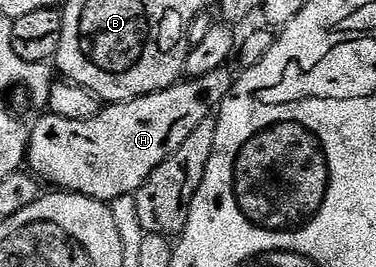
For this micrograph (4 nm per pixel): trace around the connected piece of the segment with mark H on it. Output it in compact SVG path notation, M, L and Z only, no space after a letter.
M221 69L203 75L200 79L191 77L177 81L172 87L156 91L152 95L143 95L125 103L110 103L101 106L100 112L94 117L82 121L70 121L66 117L58 117L51 113L44 113L36 124L31 124L28 138L27 166L33 175L45 184L53 183L53 188L64 193L85 195L97 199L99 203L111 205L118 197L135 195L138 188L210 117L208 107L219 108L225 95L232 90L234 75L228 69Z

